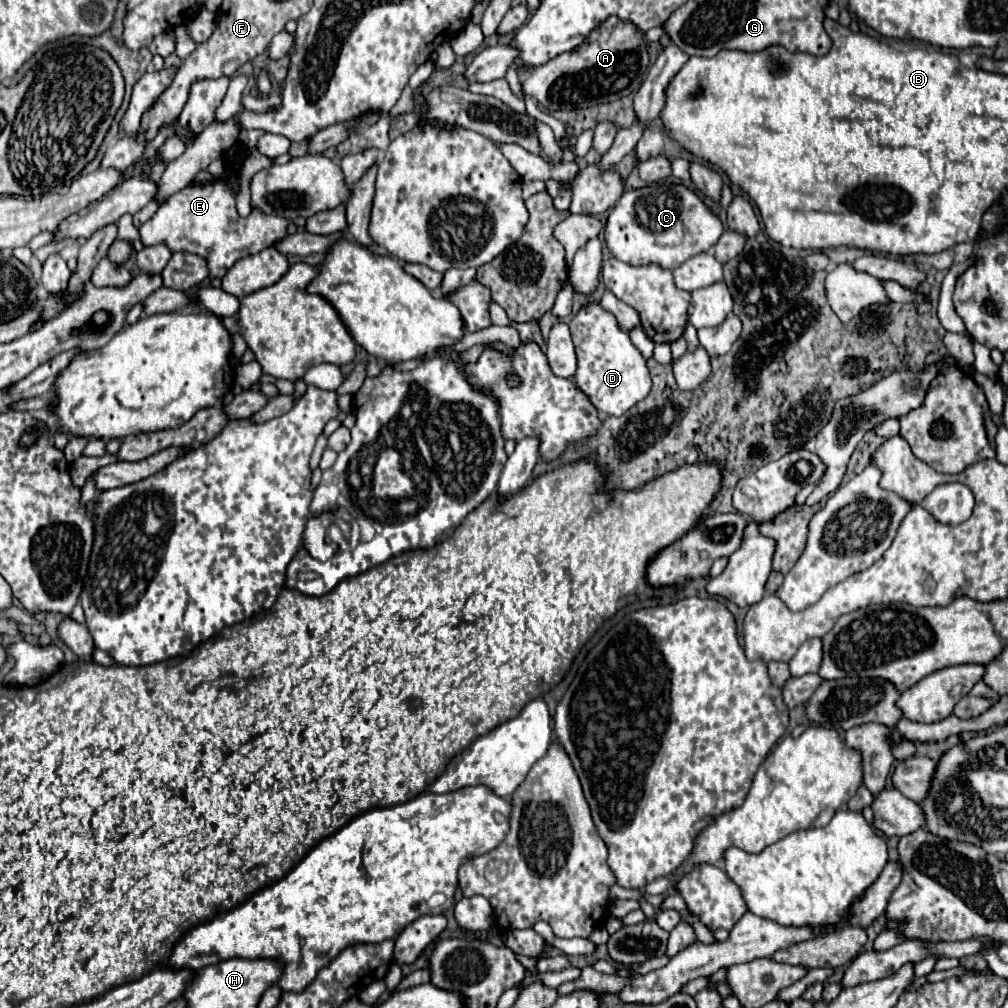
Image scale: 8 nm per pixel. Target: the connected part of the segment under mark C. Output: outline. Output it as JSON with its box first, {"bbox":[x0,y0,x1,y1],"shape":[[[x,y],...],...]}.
{"bbox":[604,182,724,270],"shape":[[[658,182],[626,192],[618,200],[608,216],[604,238],[608,250],[626,264],[658,264],[660,268],[674,270],[688,258],[708,252],[722,232],[724,226],[718,216],[714,216],[692,190],[682,184]]]}

